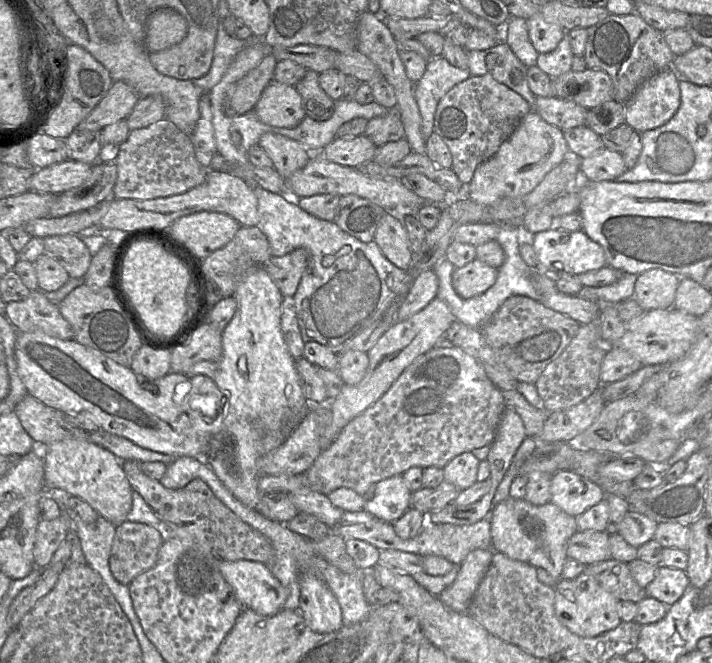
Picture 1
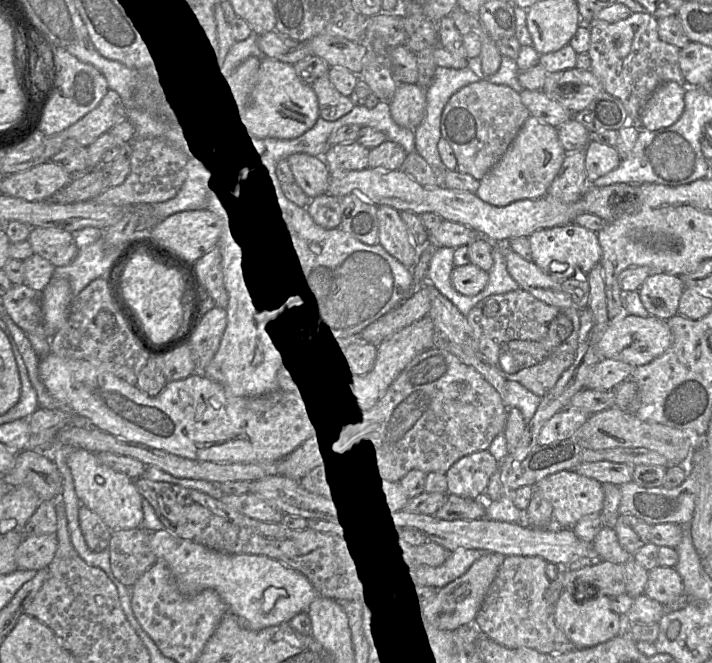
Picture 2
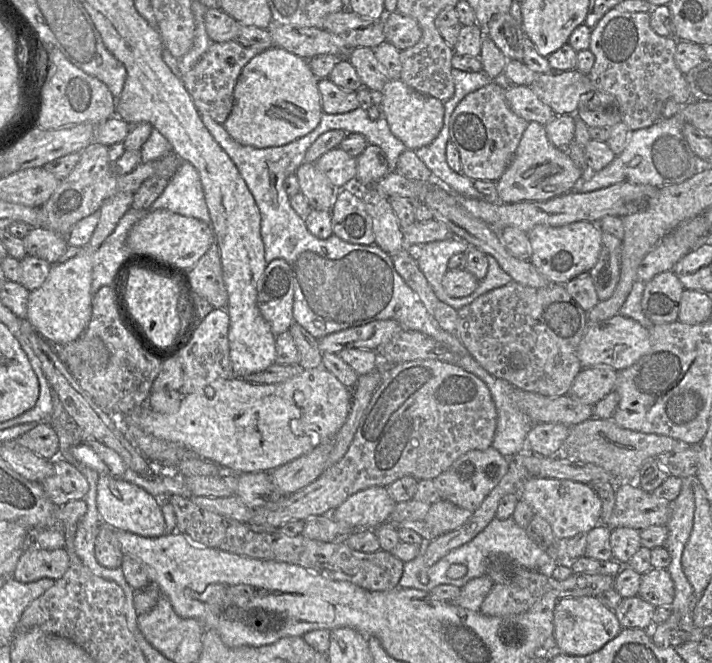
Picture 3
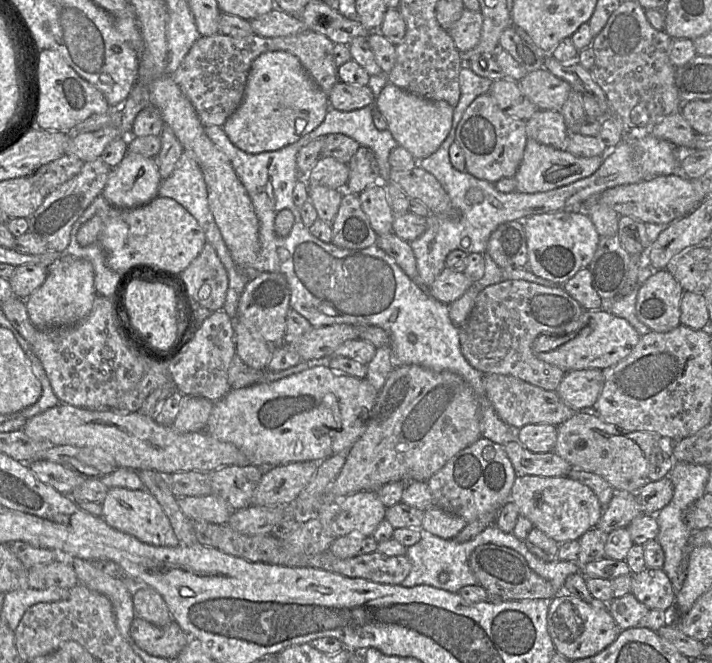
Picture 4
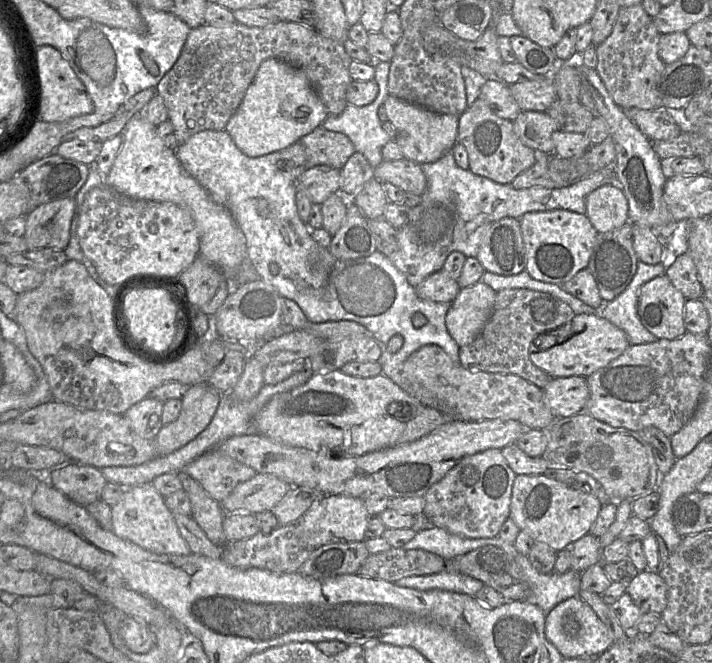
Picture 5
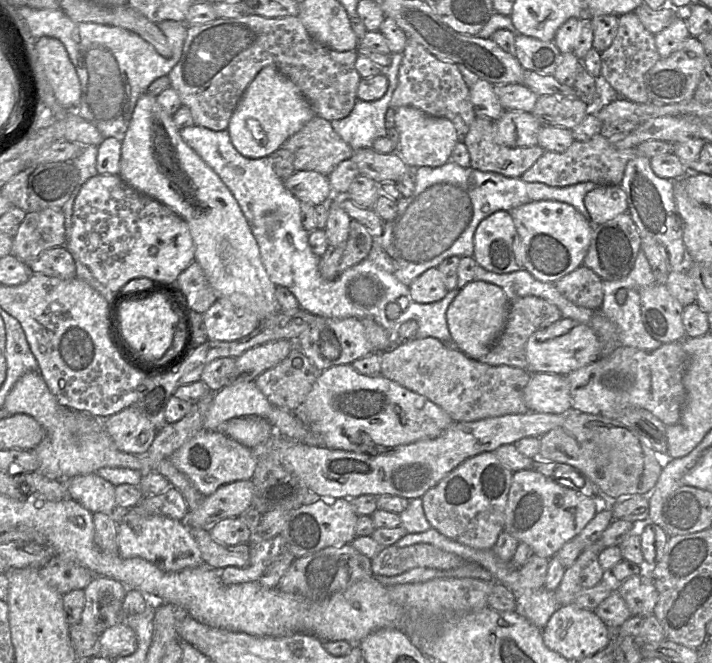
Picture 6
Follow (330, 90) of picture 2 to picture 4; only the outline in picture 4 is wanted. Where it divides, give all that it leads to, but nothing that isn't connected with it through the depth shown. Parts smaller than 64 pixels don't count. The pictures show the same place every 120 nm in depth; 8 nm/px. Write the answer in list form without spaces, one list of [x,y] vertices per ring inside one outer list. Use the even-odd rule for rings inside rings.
[[[337,82],[328,93],[331,108],[351,111],[374,105],[375,97],[368,85],[354,85]]]

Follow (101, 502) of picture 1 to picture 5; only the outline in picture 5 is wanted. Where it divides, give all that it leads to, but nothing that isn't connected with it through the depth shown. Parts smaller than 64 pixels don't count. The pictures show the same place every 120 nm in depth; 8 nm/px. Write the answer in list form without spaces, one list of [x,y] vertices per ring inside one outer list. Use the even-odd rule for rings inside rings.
[[[152,482],[125,489],[121,499],[111,507],[112,532],[120,538],[156,554],[189,555],[191,550],[181,536],[172,512],[166,507],[164,497]]]

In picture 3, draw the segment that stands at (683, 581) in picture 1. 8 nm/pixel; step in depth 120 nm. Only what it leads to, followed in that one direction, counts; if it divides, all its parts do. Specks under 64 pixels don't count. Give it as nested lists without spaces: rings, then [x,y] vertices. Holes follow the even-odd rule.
[[[652,568],[642,574],[638,596],[654,607],[671,605],[675,597],[675,589],[667,569]]]

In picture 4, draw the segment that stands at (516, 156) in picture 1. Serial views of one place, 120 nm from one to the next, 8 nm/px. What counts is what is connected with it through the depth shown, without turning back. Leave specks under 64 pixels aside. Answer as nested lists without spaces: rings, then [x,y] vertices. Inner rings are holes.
[[[528,138],[523,159],[514,176],[516,190],[520,193],[547,192],[572,184],[594,174],[603,162],[602,156],[579,157],[566,150],[558,150]]]

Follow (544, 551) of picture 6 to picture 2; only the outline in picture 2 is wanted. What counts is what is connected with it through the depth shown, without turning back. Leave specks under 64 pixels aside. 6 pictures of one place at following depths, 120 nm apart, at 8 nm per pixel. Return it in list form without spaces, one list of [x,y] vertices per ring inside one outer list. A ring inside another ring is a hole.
[[[561,471],[539,481],[534,486],[552,506],[554,526],[572,529],[581,519],[601,513],[603,508],[603,489],[598,481],[582,476],[574,471]]]

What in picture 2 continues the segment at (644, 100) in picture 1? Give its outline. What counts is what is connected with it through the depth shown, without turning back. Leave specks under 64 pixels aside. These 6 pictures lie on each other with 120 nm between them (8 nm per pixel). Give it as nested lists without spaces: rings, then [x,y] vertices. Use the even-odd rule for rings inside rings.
[[[673,81],[661,84],[642,110],[639,128],[656,131],[673,125],[684,111],[685,89]]]

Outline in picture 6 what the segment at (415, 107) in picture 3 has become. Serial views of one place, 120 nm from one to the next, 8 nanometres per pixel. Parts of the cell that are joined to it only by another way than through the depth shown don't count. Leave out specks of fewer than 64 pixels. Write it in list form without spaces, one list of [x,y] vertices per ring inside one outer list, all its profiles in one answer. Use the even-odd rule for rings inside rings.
[[[412,106],[395,109],[395,128],[399,132],[400,143],[397,153],[412,169],[421,166],[439,167],[451,160],[452,151],[460,141],[454,124],[444,117],[433,117]]]

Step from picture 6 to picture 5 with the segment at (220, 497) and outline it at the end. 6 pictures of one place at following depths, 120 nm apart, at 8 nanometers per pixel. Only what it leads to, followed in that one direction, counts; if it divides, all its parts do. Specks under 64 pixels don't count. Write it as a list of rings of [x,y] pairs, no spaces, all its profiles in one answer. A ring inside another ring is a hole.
[[[257,473],[250,480],[238,484],[226,497],[220,506],[225,514],[231,513],[252,513],[271,511],[282,498],[292,489],[293,486],[282,481],[272,474]]]

